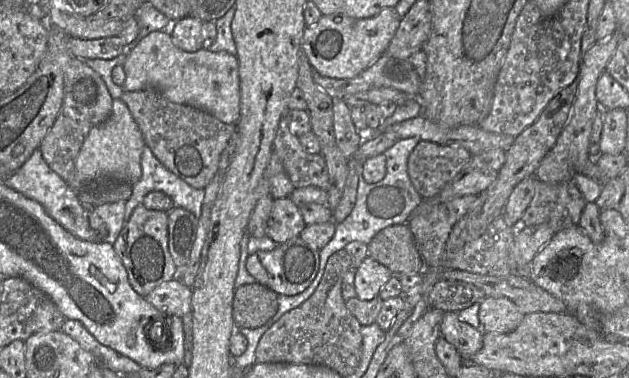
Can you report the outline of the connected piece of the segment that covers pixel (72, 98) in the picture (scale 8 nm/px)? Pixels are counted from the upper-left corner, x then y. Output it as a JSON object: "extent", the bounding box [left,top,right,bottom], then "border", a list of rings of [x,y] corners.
{"extent":[38,56,114,188],"border":[[[71,56],[64,75],[64,96],[58,116],[38,149],[48,166],[72,188],[75,162],[89,131],[109,118],[114,99],[101,76],[78,57]]]}

